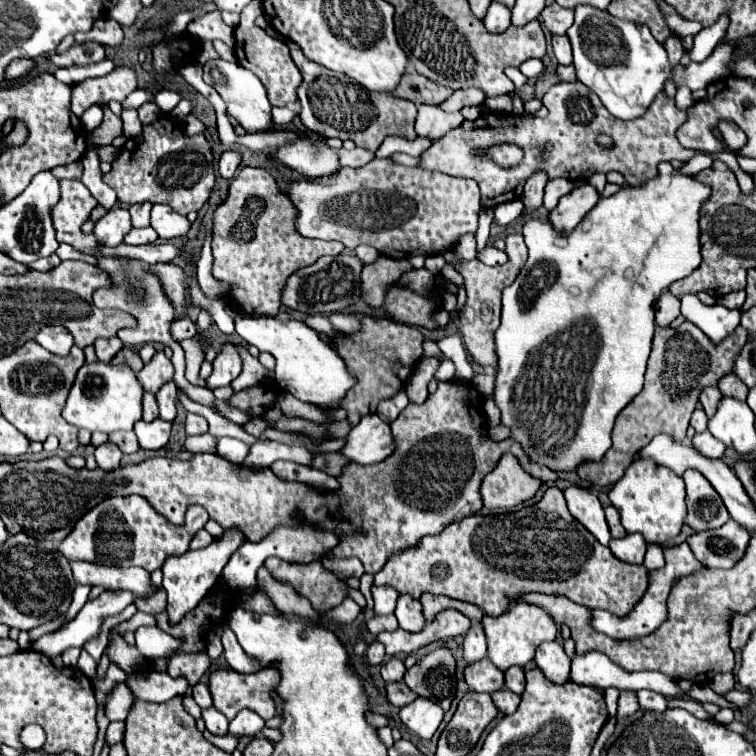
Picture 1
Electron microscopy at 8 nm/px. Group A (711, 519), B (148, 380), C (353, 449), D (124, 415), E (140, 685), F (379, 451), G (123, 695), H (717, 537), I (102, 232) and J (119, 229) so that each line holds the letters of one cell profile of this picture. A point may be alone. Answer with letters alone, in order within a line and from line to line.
A
B
C F
D
E
G
H
I J

